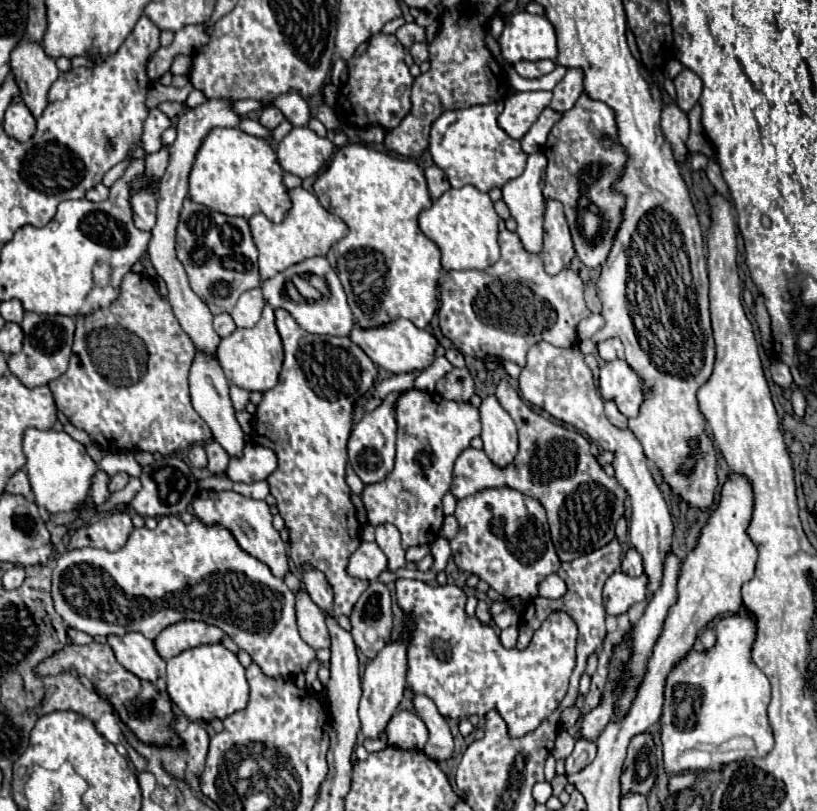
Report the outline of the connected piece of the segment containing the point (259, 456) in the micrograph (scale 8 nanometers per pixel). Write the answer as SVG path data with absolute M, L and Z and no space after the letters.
M249 442L239 458L231 458L227 468L227 478L233 482L255 482L265 480L277 468L277 458L273 450Z

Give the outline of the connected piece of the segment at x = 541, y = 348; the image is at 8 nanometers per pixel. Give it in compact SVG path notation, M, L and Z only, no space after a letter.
M537 342L535 346L531 346L527 352L527 364L519 376L519 392L529 404L549 412L553 418L559 418L565 424L575 426L579 432L585 432L591 440L595 440L603 450L611 450L617 456L611 466L615 468L617 482L625 488L631 500L629 536L635 550L643 556L643 566L645 566L645 574L649 576L649 596L651 596L661 584L663 562L673 544L671 514L661 490L657 488L647 468L647 458L635 434L629 428L613 426L605 418L603 400L601 396L597 396L593 384L593 372L583 362L581 350L577 346L569 350L561 350L547 342Z

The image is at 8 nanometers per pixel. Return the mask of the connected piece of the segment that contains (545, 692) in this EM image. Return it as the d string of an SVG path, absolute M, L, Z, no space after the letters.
M397 578L395 580L397 602L403 612L413 616L413 640L409 646L409 672L407 682L415 694L423 694L431 698L437 710L445 718L461 718L479 714L485 716L489 710L497 710L507 726L513 726L513 736L523 736L539 726L563 700L569 676L575 668L575 642L577 642L577 626L565 612L551 612L543 626L535 632L529 646L521 652L517 648L503 648L499 636L491 626L483 626L475 616L469 618L465 614L465 594L461 588L453 584L437 585L435 588L421 580Z

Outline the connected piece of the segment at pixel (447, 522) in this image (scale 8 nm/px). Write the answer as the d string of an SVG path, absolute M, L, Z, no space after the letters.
M445 518L445 520L443 520L443 528L441 528L443 538L451 540L451 538L457 534L457 530L459 530L459 522L457 522L457 518Z

